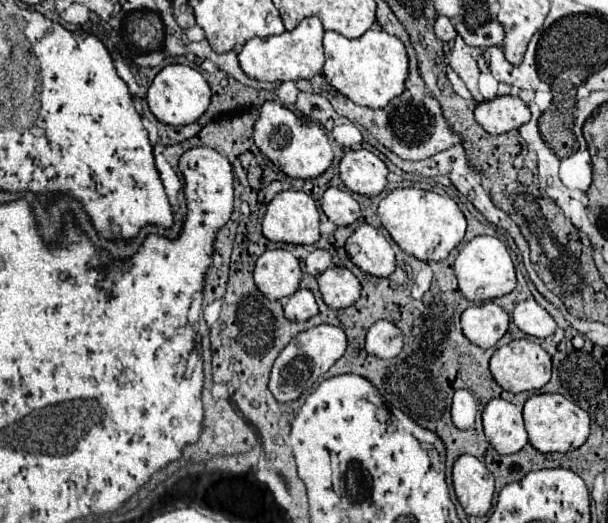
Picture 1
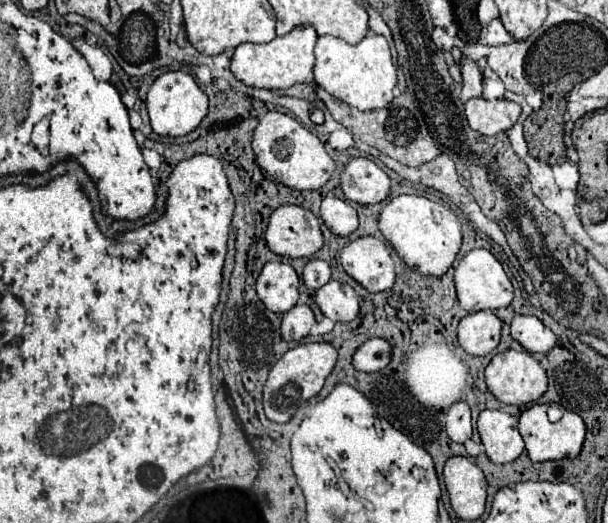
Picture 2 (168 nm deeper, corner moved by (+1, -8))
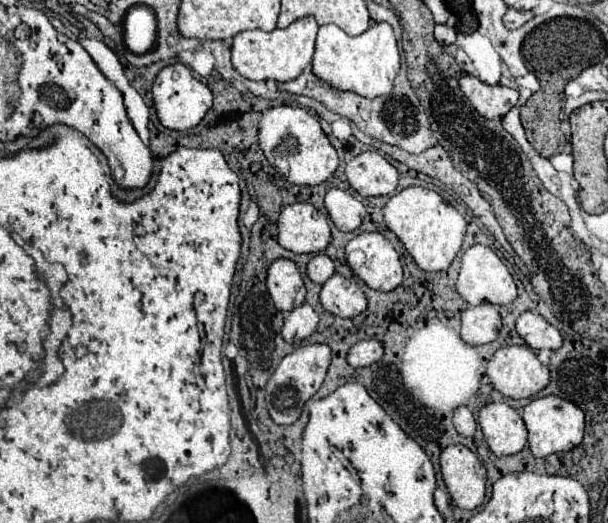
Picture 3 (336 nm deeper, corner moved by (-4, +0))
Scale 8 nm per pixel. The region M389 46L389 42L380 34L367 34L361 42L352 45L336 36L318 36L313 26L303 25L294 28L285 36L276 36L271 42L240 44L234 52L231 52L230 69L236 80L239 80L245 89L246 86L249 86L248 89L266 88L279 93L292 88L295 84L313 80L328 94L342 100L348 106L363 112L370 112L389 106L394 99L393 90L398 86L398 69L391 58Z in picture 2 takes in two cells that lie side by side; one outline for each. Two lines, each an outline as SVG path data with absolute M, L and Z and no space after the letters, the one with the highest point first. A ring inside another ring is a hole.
M310 25L294 28L285 36L276 36L267 43L240 44L231 52L230 69L236 80L242 83L243 88L258 89L266 88L279 93L295 84L313 80L315 69L314 49L318 40L317 31Z
M367 34L361 42L353 45L336 36L318 36L314 49L313 81L352 108L363 112L382 110L391 104L393 90L398 86L398 69L389 46L380 34Z

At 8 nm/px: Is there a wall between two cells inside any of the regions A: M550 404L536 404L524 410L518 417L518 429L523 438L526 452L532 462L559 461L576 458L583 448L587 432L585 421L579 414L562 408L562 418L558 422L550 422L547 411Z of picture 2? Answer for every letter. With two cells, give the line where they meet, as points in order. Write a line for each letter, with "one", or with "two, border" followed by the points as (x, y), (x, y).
A: one

